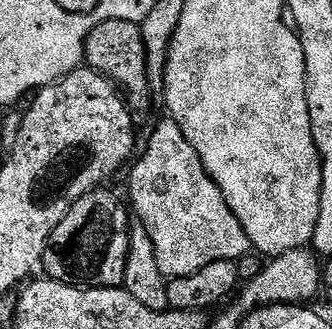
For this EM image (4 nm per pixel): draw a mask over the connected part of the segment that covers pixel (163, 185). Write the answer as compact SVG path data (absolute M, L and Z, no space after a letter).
M163 119L151 133L146 152L137 156L138 164L136 159L129 168L128 203L133 218L150 238L160 273L169 281L188 277L204 269L204 265L212 265L212 261L237 261L251 254L252 248L240 221L230 212L230 206L204 169L200 157L190 149L182 130L173 119Z

